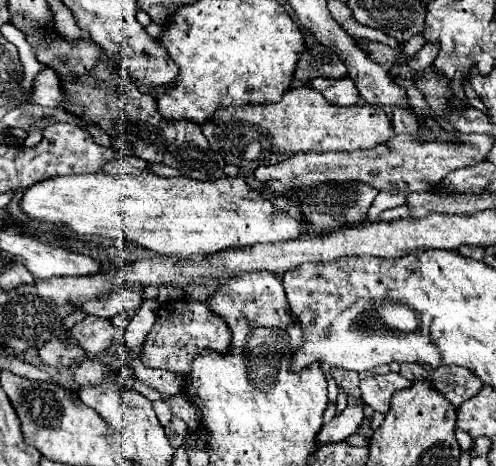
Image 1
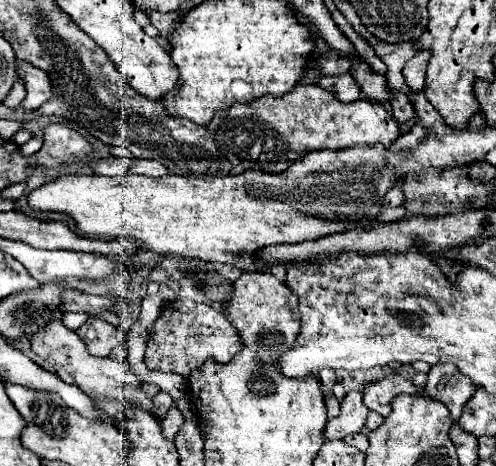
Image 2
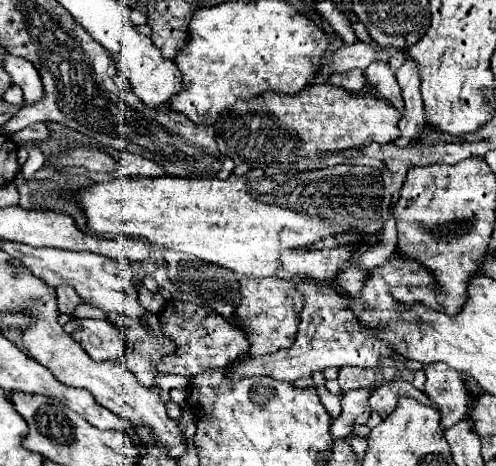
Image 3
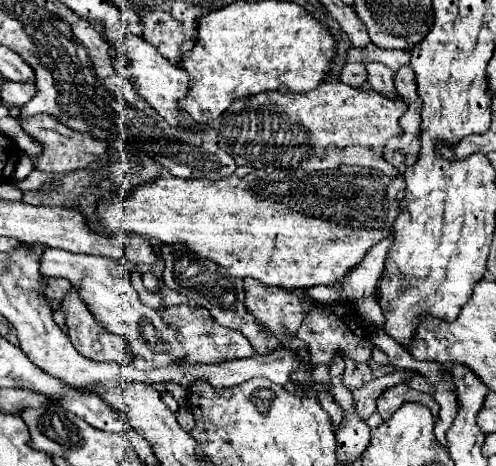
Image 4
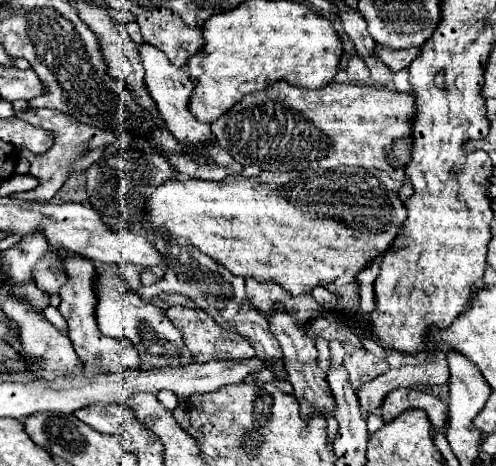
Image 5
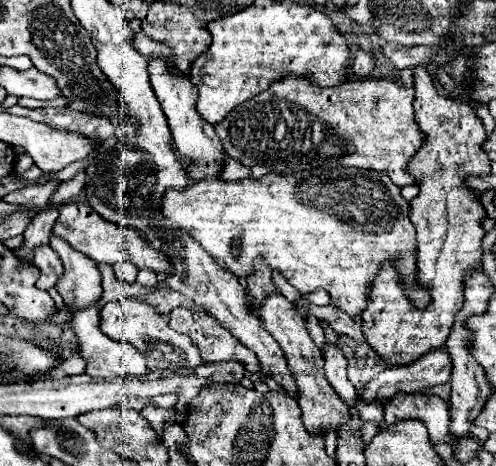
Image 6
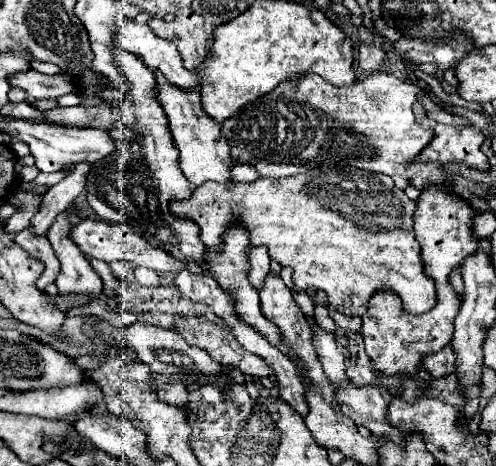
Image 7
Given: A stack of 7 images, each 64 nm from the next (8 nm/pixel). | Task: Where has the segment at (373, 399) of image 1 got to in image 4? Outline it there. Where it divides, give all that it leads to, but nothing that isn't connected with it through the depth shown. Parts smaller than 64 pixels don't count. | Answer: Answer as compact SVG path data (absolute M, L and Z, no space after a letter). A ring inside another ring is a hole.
M398 384L398 386L392 386L392 388L386 388L378 400L376 400L376 412L388 420L398 408L402 402L418 402L418 404L424 404L432 410L434 416L438 416L438 404L432 400L430 394L424 394L424 392L418 392L406 384Z

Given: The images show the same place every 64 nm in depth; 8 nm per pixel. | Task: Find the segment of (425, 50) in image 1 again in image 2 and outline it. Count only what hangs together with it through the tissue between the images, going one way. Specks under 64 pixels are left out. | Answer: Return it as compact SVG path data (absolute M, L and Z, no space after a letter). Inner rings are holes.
M418 52L414 58L410 58L402 70L404 78L406 78L406 84L414 90L422 90L424 88L424 72L426 72L426 66L428 66L428 60L430 60L432 54L428 52Z

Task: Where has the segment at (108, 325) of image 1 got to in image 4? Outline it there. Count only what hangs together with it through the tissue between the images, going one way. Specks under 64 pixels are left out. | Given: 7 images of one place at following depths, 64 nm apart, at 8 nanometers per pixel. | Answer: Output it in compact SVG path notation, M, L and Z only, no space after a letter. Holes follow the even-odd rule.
M66 296L62 302L66 312L66 326L72 344L82 356L88 356L96 362L120 362L122 366L130 364L128 346L122 336L108 332L84 306L78 296Z

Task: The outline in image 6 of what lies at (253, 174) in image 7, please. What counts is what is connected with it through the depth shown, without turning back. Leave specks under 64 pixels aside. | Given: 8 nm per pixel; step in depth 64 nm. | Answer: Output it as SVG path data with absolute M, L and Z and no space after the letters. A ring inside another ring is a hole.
M228 154L222 160L222 172L220 172L220 180L238 180L238 178L248 178L250 176L250 168L242 166L238 160L232 160Z

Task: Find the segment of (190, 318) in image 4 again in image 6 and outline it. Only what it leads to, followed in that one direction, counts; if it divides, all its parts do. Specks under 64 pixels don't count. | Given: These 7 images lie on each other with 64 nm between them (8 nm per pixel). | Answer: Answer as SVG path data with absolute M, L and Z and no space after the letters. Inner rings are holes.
M178 306L170 312L170 326L190 336L192 344L198 346L204 362L216 360L240 360L250 366L250 372L260 372L258 358L250 348L244 348L226 328L222 328L210 314L192 312Z

